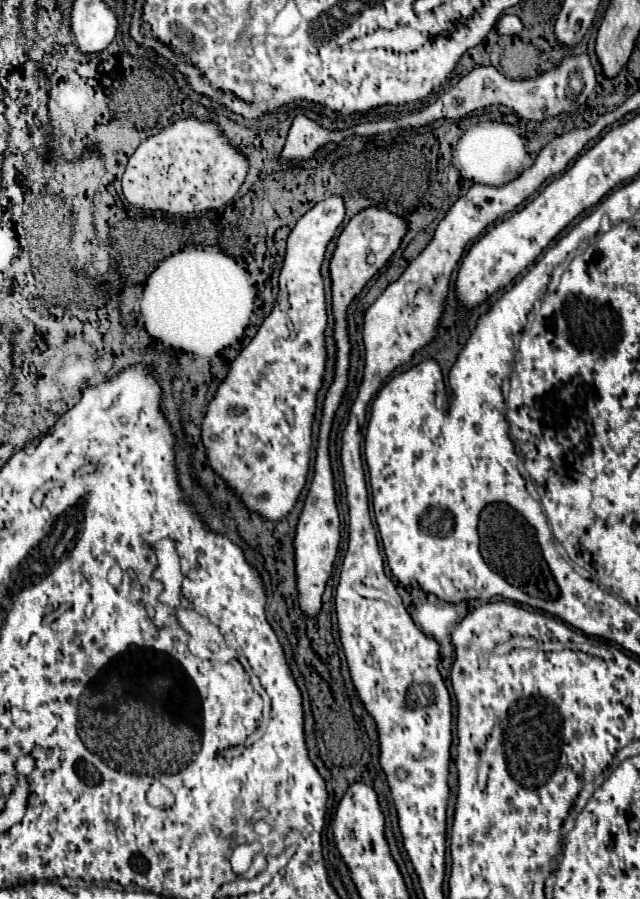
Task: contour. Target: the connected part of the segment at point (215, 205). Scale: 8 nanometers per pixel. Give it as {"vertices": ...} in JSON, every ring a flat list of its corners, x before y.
{"vertices":[[180,120,138,146,128,160,122,190,126,200,140,210,202,214,208,210,222,210,238,192,246,170,248,164,244,154,228,146,214,124]]}

